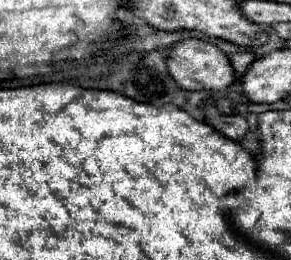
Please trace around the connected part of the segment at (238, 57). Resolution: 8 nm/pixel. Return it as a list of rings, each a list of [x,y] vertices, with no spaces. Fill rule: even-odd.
[[[242,52],[242,54],[232,54],[232,56],[230,56],[230,62],[232,62],[236,74],[238,74],[238,76],[244,76],[244,72],[246,72],[246,70],[250,68],[250,64],[254,62],[254,56],[252,56],[252,54],[246,54],[246,52]]]

